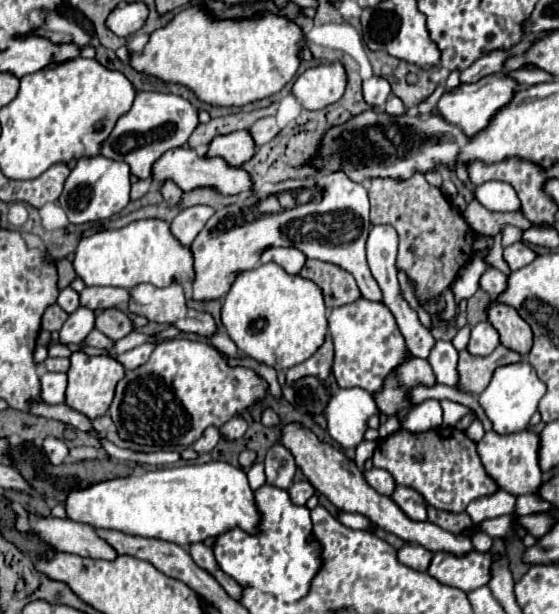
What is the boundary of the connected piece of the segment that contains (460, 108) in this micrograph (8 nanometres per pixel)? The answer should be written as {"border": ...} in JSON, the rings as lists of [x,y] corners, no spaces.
{"border":[[[505,72],[489,74],[473,84],[459,84],[455,90],[443,92],[443,96],[437,102],[437,110],[447,122],[461,126],[467,136],[475,136],[479,130],[483,130],[489,124],[489,118],[513,98],[515,84],[517,82]]]}

